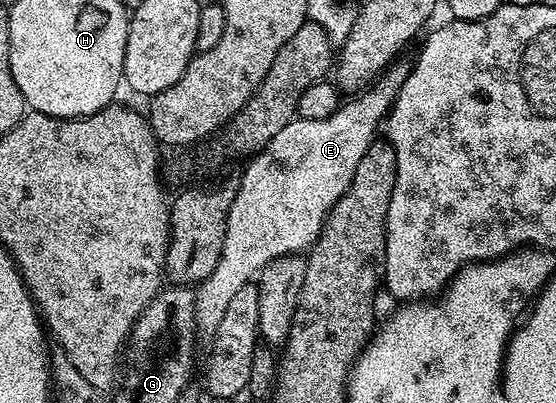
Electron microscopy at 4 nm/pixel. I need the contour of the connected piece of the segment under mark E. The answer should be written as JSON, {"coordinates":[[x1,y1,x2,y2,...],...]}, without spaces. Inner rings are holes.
{"coordinates":[[395,62,390,65,368,87,366,90,358,93,348,102,340,103,338,110,329,118,321,118,320,120,300,120,298,118,289,121,277,134,273,134,273,138,254,156,246,161,247,169,243,172,243,177,238,177,237,187,235,190,235,201,229,210,229,218,227,219,227,233,225,234,225,246,221,250,221,258,217,262,217,270,213,270,213,274,209,274,209,278,198,285,195,292,195,331,200,337,210,337,221,326,221,318,225,314,225,310,229,306,229,298,233,298,233,294,237,294,237,290,241,290,241,286,252,283,256,279,258,273,263,271,265,266,269,266,269,262,273,262,282,256,293,256,303,254,314,244,315,239,319,237,319,231,323,229,323,223,327,221,327,215,331,212,331,207,338,202,341,194,345,194,345,190,349,190,349,182,353,182,353,170,357,170,357,162,361,162,361,158,365,155,365,150,369,150,369,146,376,139,377,133,380,131,381,125,384,123,385,117,391,111,391,103,397,98,397,94,401,90,401,86,405,82,409,68,405,63,399,64]]}

